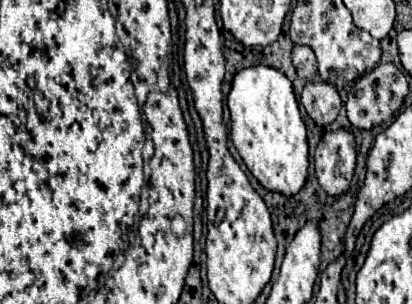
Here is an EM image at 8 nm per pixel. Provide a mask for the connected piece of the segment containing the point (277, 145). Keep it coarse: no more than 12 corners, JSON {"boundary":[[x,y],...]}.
{"boundary":[[276,68],[236,72],[232,142],[268,190],[308,178],[306,126]]}

